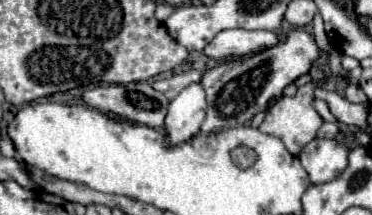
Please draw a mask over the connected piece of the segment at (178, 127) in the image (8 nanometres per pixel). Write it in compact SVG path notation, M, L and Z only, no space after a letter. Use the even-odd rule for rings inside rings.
M199 83L185 87L171 103L165 117L165 135L167 143L185 143L201 131L205 119L205 91Z

